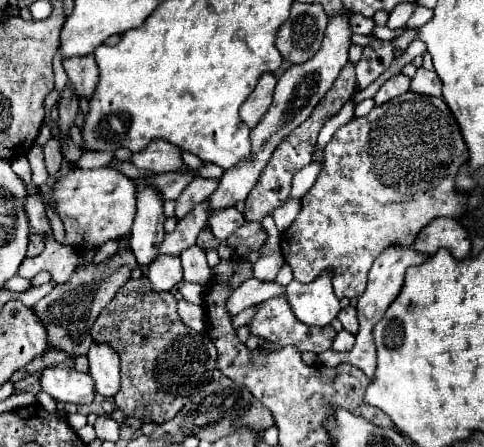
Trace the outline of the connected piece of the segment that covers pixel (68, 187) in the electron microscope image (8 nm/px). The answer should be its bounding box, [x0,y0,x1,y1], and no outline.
[51,167,135,251]

